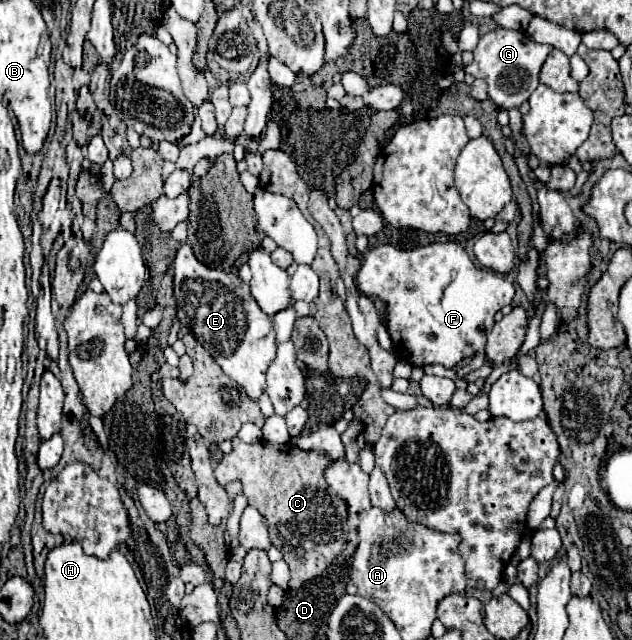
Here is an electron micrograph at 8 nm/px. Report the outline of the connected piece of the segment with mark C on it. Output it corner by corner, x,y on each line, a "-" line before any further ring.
234,437
232,445
234,449
224,455
214,471
216,479
220,485
226,485
228,481
242,483
248,505
264,513
272,545
282,551
284,561
290,565
290,589
300,589
306,581
322,575
346,547
346,505
332,489
328,489
328,485
324,485
324,465
328,465
330,459
288,443
272,445
256,441
248,445
240,437

